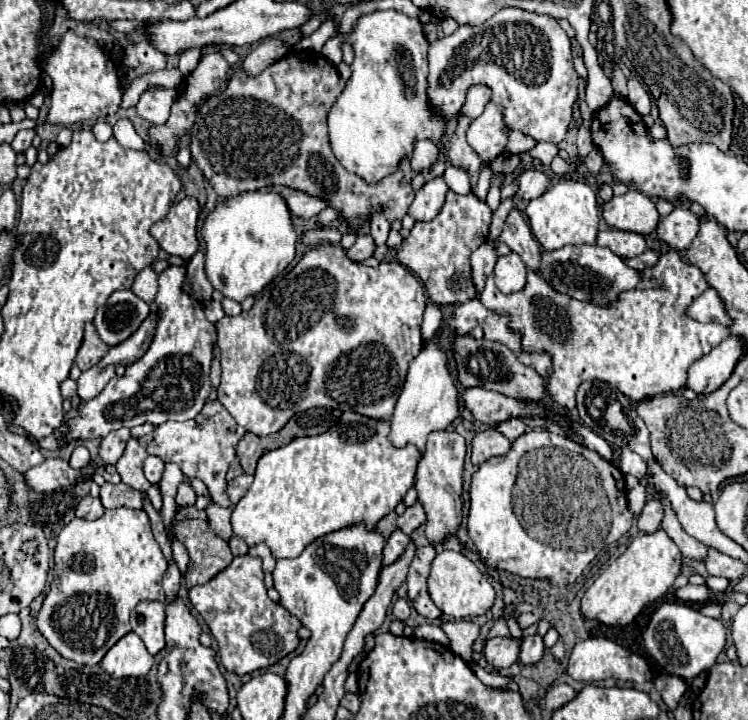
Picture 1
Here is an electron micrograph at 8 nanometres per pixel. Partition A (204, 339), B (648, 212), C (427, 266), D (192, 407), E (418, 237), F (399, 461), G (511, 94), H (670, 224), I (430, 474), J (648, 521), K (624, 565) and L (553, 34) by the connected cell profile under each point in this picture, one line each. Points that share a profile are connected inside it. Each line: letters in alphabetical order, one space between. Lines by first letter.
A D
B
C E
F
G L
H
I
J
K

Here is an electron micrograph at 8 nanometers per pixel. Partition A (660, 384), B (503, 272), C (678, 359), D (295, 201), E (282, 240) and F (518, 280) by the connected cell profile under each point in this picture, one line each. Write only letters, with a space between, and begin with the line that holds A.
A C
B F
D
E

